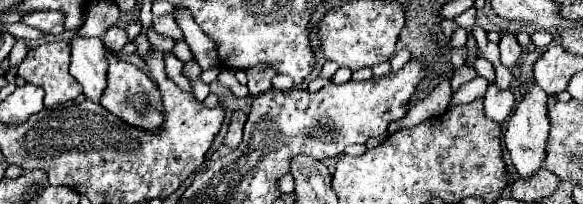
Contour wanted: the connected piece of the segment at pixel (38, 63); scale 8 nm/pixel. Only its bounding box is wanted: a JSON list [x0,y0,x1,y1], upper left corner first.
[17,43,81,107]

